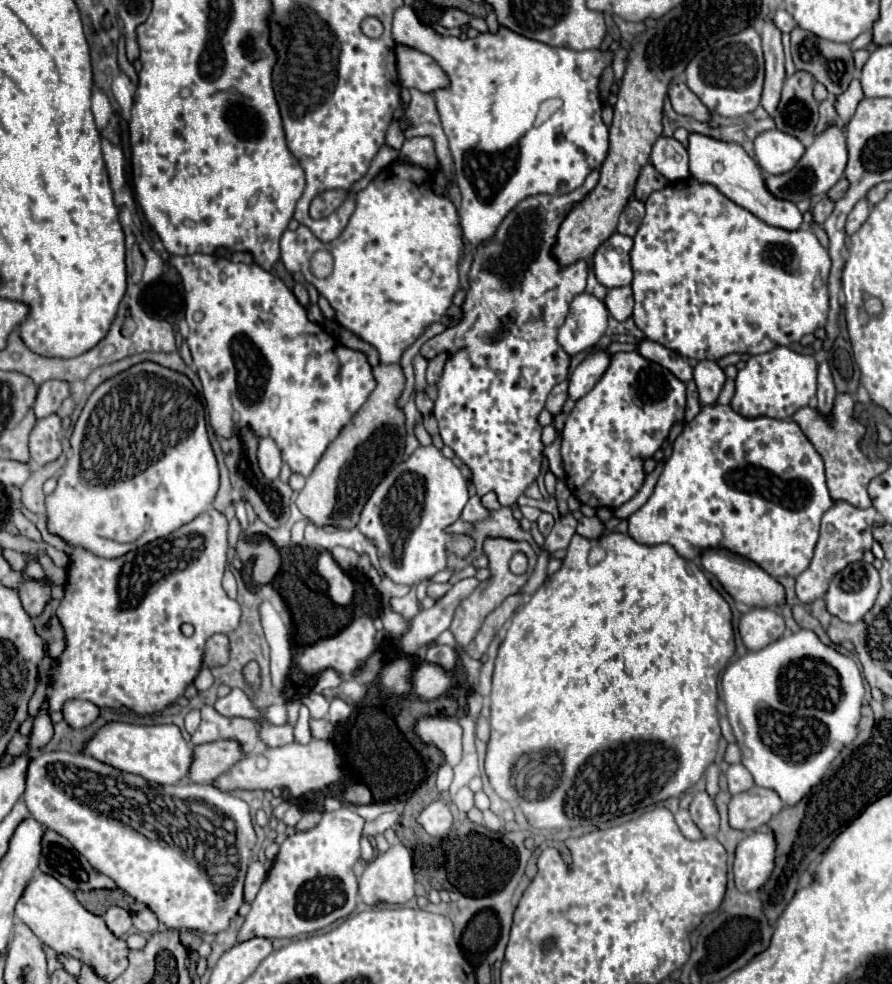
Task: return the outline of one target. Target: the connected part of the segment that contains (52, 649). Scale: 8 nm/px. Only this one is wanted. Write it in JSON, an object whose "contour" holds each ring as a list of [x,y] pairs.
{"contour":[[[51,618],[49,626],[43,626],[39,628],[39,636],[49,642],[49,654],[51,656],[59,656],[65,648],[65,634],[63,634],[63,628],[59,624],[57,618]]]}

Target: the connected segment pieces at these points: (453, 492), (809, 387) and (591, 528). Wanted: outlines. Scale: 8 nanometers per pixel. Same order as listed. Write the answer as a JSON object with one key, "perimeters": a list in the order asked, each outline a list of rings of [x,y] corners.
{"perimeters":[[[[433,444],[419,446],[381,480],[367,500],[357,528],[375,544],[385,576],[397,584],[415,586],[425,576],[447,568],[447,552],[459,558],[473,552],[475,540],[471,536],[445,532],[461,516],[467,500],[469,488],[461,470]]],[[[777,346],[771,352],[751,356],[737,372],[735,394],[731,398],[731,408],[743,418],[791,418],[799,408],[807,406],[817,390],[817,362],[813,356],[803,356],[787,346]]],[[[583,516],[583,518],[579,520],[577,532],[579,532],[581,536],[585,536],[585,538],[599,538],[599,536],[603,534],[603,524],[601,524],[601,520],[599,520],[597,516],[593,516],[593,518]]]]}

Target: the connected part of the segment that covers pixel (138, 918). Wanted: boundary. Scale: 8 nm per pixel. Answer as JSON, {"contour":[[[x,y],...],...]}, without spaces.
{"contour":[[[143,908],[141,912],[133,914],[133,926],[143,934],[153,934],[159,928],[159,920],[149,908]]]}

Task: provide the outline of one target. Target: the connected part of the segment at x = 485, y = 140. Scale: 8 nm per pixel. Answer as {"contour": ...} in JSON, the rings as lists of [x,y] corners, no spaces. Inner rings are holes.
{"contour":[[[409,6],[395,10],[393,38],[396,44],[433,56],[451,80],[449,88],[435,92],[435,100],[455,160],[455,180],[463,196],[459,210],[463,236],[473,248],[483,240],[489,240],[507,212],[511,212],[523,198],[533,194],[567,194],[579,188],[587,174],[603,164],[609,148],[609,132],[601,120],[597,86],[601,72],[613,62],[611,50],[597,48],[577,52],[571,48],[553,48],[507,28],[501,28],[497,34],[479,34],[473,40],[455,36],[443,38],[433,28],[421,24]],[[547,98],[561,98],[563,106],[543,124],[535,124],[539,106]]]}

